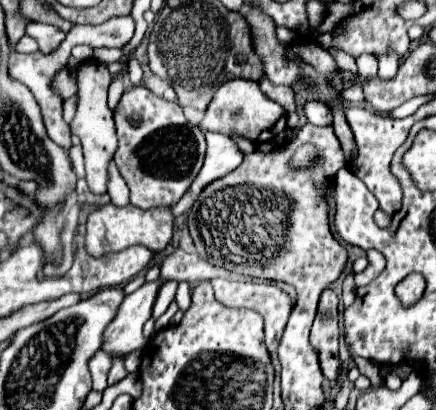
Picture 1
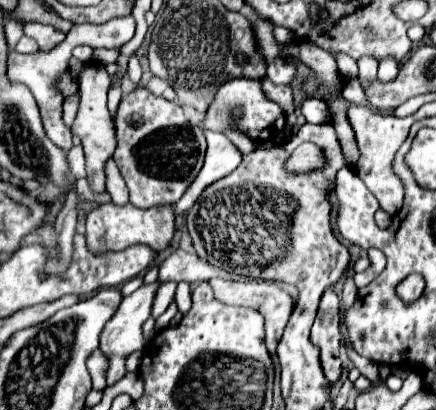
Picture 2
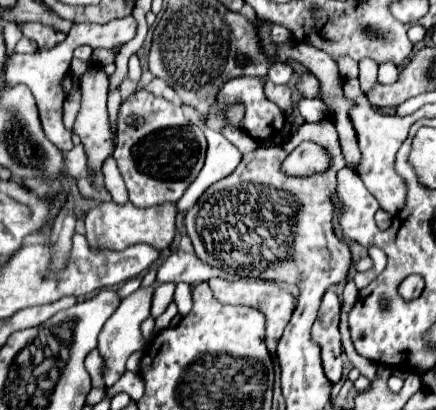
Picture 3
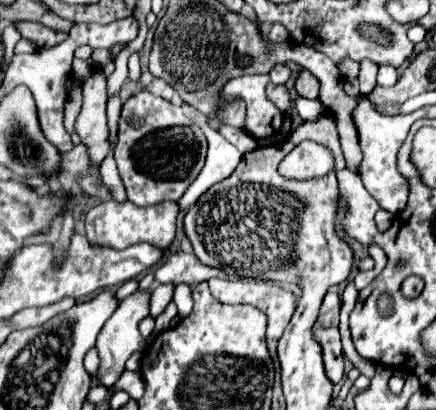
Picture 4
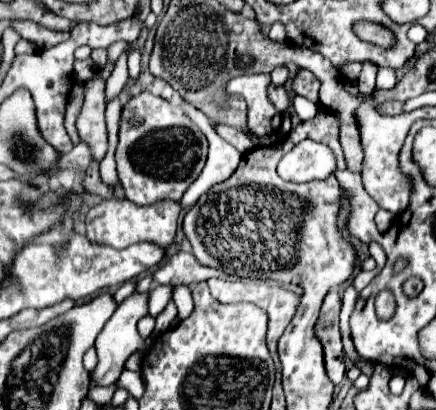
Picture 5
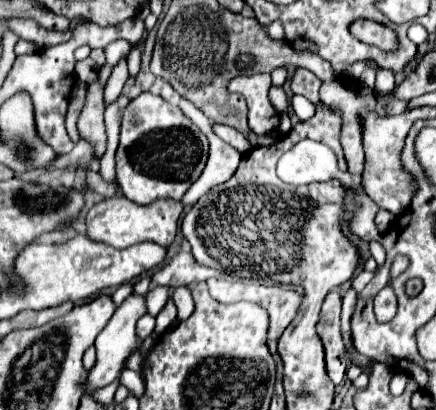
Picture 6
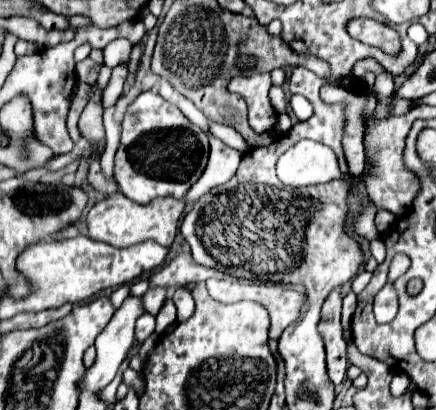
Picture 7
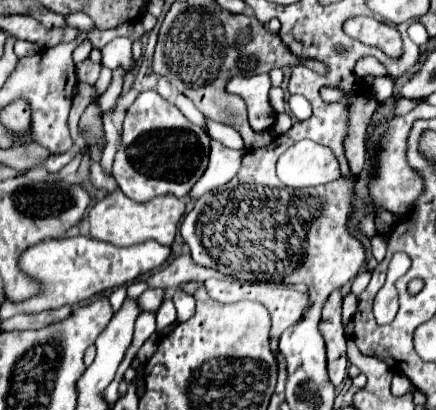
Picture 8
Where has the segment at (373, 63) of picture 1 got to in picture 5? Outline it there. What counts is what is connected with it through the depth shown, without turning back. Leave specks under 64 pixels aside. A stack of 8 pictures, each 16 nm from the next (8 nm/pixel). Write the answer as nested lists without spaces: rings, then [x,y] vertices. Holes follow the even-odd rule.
[[[364,62],[364,70],[362,70],[360,78],[358,78],[358,82],[360,82],[360,94],[358,96],[360,98],[366,98],[366,94],[372,92],[374,80],[376,80],[376,66],[372,66],[370,62]]]

